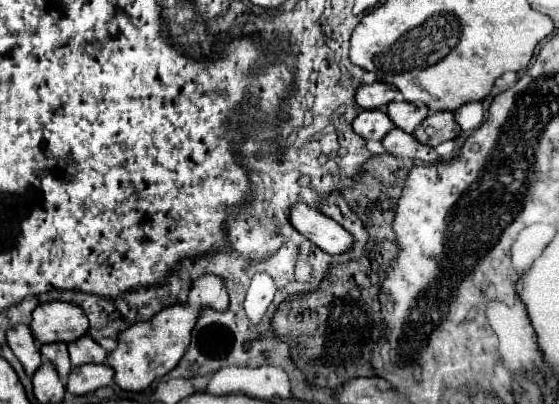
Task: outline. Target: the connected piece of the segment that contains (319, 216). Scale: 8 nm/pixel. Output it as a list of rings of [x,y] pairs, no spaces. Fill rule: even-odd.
[[[296,204],[290,210],[290,222],[300,234],[304,234],[320,250],[332,256],[350,252],[354,248],[354,236],[348,230],[344,230],[336,220],[328,218],[316,208]]]

